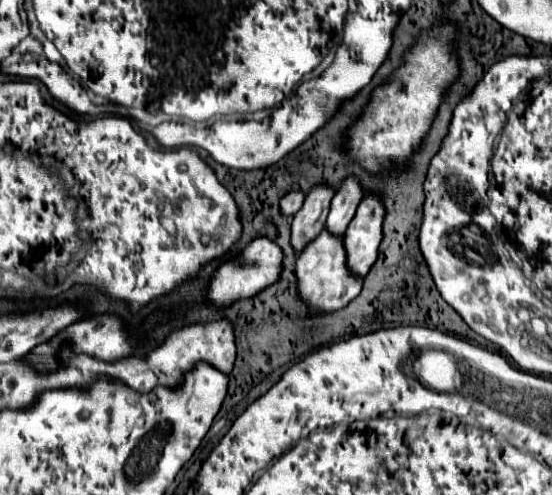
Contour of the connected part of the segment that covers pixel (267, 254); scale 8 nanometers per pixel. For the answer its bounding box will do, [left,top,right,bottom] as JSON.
[209,237,283,307]

